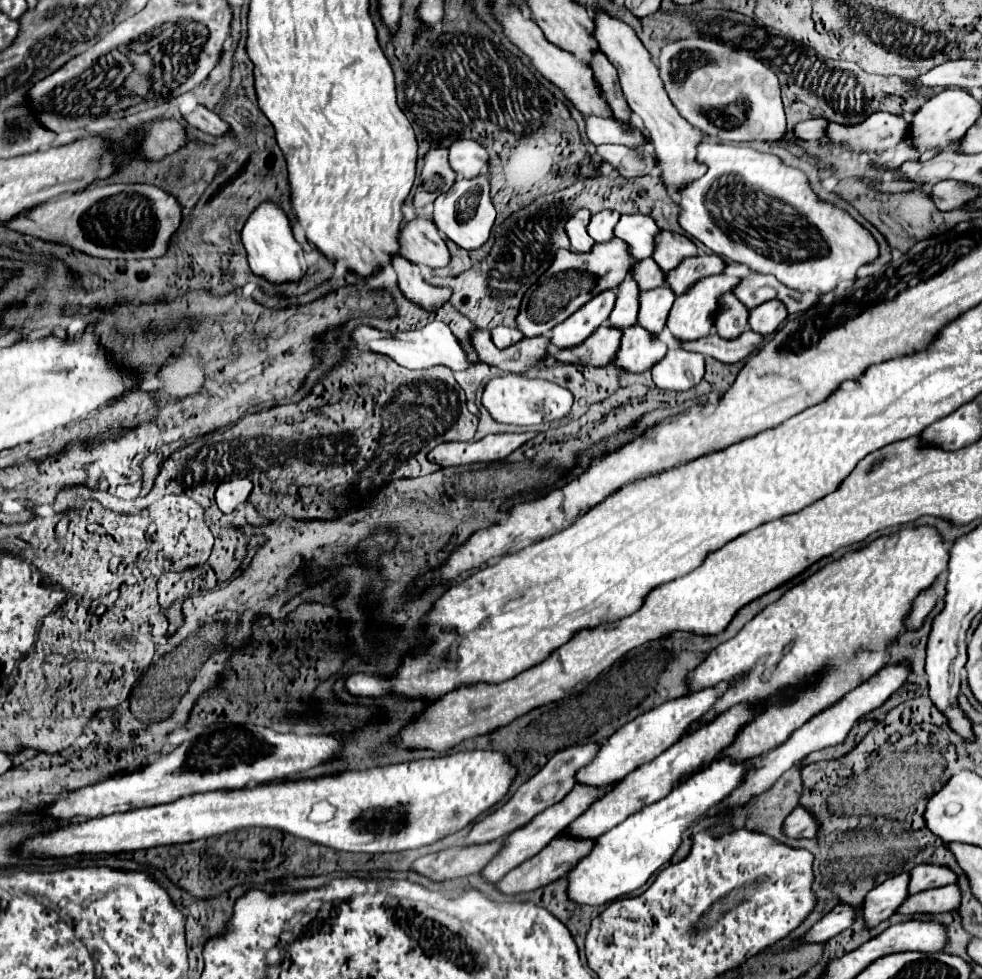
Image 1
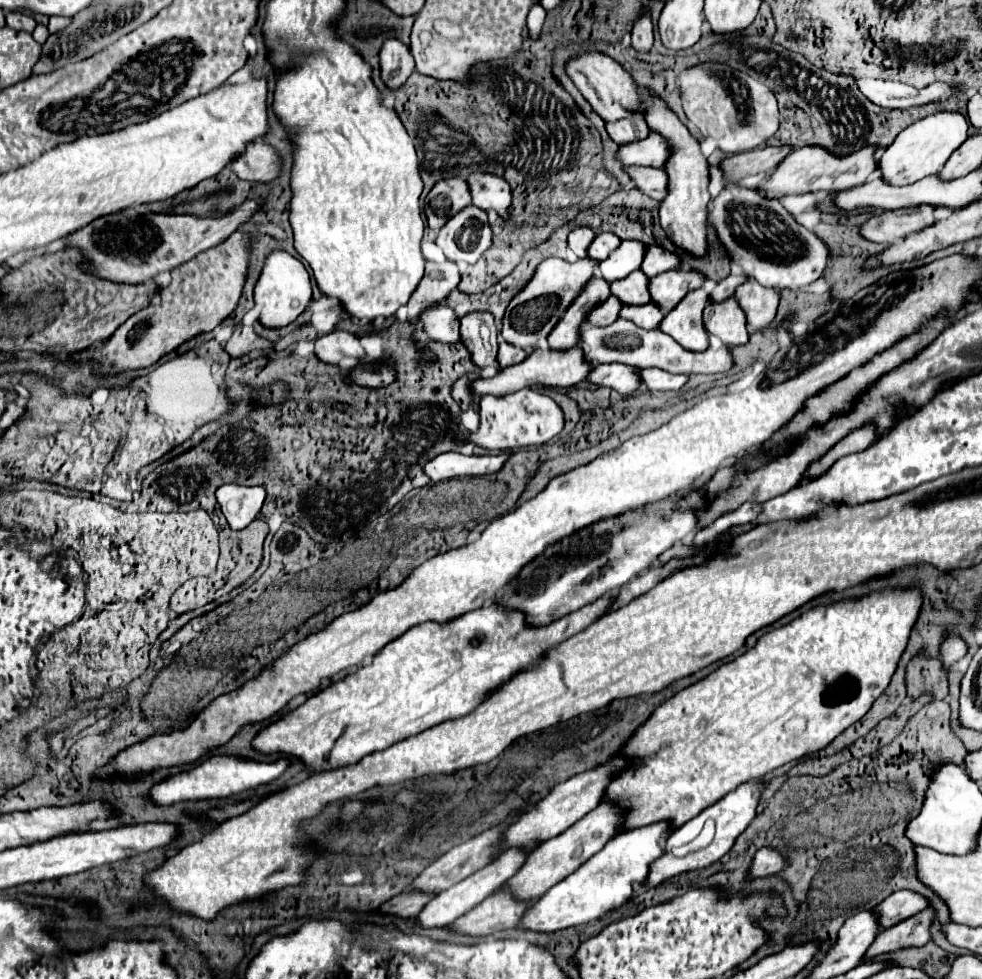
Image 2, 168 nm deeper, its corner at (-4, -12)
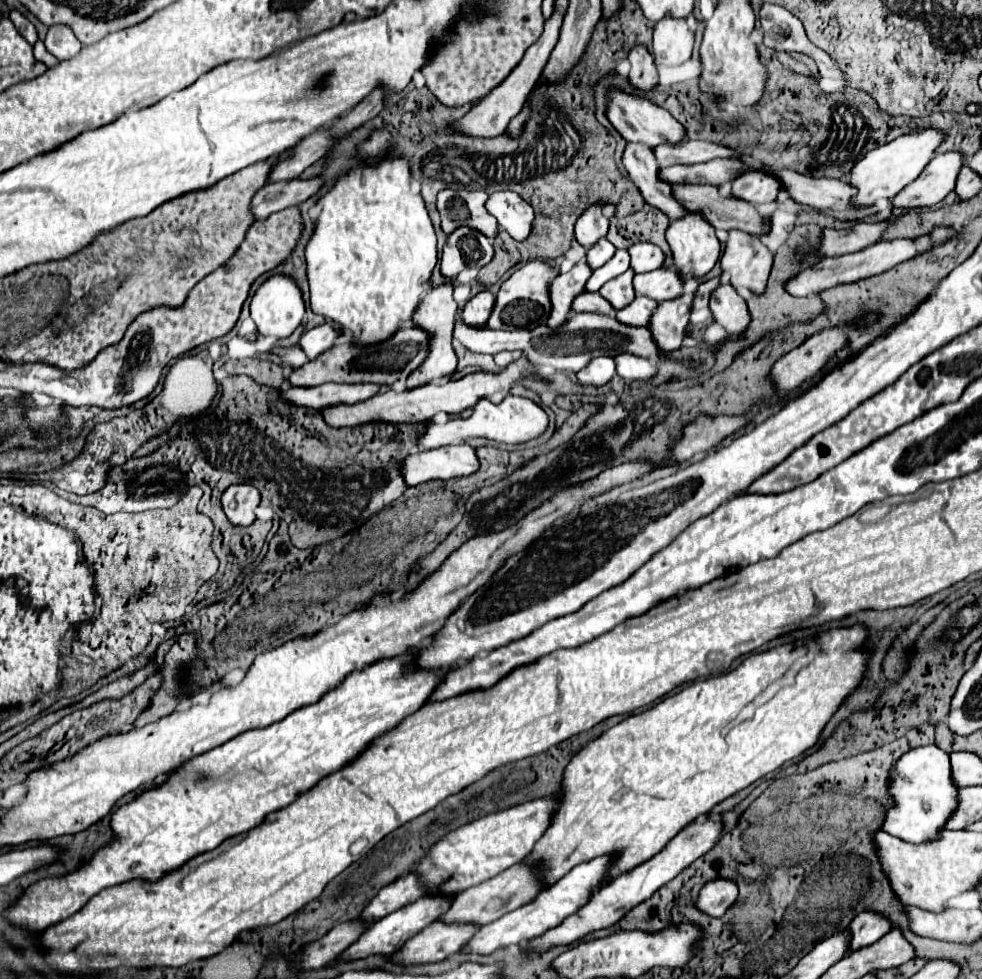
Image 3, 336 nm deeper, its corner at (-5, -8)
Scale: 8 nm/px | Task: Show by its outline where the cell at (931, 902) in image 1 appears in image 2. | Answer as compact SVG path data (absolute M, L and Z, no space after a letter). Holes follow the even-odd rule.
M930 908L906 918L904 922L882 930L878 934L878 938L872 942L866 958L862 958L862 962L868 962L880 954L888 954L888 952L896 952L902 948L918 948L924 946L930 940L930 924L932 924L932 916L934 912Z

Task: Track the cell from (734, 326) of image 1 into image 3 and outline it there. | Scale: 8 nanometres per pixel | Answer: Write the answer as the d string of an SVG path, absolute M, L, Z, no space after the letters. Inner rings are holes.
M721 284L709 300L709 308L713 314L713 320L721 324L729 336L743 334L751 322L749 310L745 300L735 292L731 284Z

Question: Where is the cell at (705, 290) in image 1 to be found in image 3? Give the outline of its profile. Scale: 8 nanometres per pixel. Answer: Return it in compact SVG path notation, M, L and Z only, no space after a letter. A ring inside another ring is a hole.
M681 294L675 300L661 302L649 322L655 340L659 340L659 348L665 352L677 350L683 346L687 338L689 314L691 314L693 294Z

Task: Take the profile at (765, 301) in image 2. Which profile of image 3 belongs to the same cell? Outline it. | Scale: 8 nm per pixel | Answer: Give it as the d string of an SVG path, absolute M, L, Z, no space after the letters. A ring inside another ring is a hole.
M729 230L729 240L721 256L721 270L735 290L763 294L773 256L767 246L741 230Z

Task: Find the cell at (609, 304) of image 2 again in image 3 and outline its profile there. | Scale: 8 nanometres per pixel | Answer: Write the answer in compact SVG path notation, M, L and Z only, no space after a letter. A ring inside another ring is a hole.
M585 292L573 302L575 312L595 312L595 314L613 314L613 306L599 292Z

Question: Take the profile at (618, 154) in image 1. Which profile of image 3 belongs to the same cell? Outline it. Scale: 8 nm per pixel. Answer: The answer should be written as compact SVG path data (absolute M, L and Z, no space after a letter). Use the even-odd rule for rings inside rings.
M669 184L673 198L683 204L685 208L691 210L701 210L703 216L711 222L711 226L715 228L723 228L723 230L743 230L743 232L755 232L755 234L767 234L769 232L769 224L763 224L761 214L745 200L735 198L735 196L723 196L719 192L717 186L707 186L707 184Z

